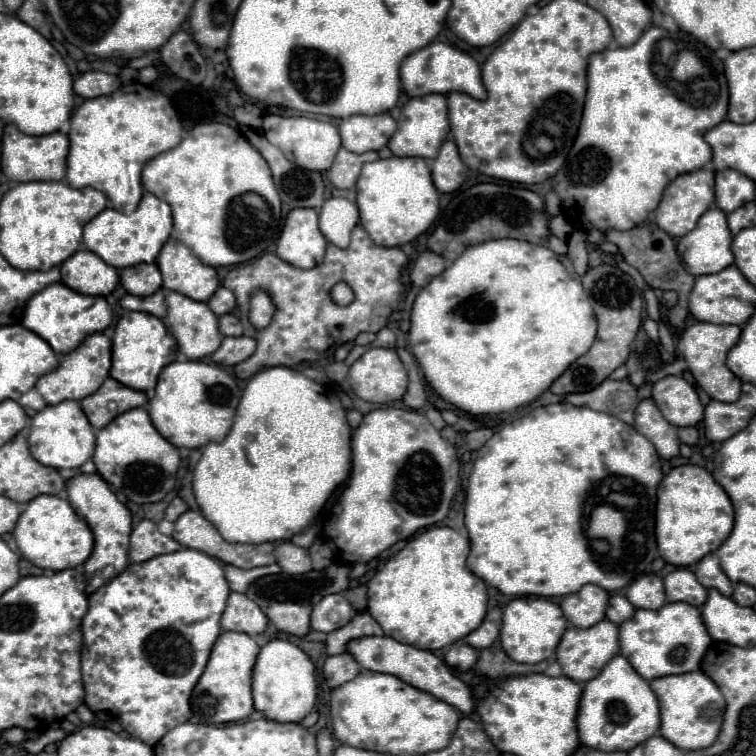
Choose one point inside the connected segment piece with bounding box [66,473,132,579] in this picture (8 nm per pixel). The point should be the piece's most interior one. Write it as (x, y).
(89, 495)

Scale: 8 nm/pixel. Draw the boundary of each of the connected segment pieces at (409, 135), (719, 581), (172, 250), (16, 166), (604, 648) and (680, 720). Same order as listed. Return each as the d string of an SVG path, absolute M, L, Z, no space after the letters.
M424 95L424 97L412 97L398 119L398 131L394 137L390 137L390 151L398 157L424 157L434 159L438 155L438 149L442 141L446 139L450 127L448 127L448 107L444 95Z
M710 553L710 555L706 555L704 559L700 559L698 565L696 565L696 569L694 569L694 575L698 577L698 581L700 581L706 589L714 587L714 589L718 589L722 595L726 595L726 597L730 597L732 591L734 591L732 581L730 581L730 579L722 573L722 569L720 569L720 561L718 561L716 553Z
M168 239L160 249L156 265L162 273L164 289L178 291L194 301L208 301L218 289L218 273L198 261L198 257L182 243Z
M6 125L2 135L2 171L12 181L62 181L66 173L68 145L70 141L64 133L30 137L14 125Z
M600 621L588 629L578 629L578 627L568 627L566 633L562 635L562 641L558 643L556 649L556 657L558 663L562 665L562 671L566 677L578 681L578 683L586 683L590 679L594 679L602 667L614 657L618 655L620 647L618 647L618 627L612 621Z
M692 671L692 673L682 673L682 675L670 675L670 677L658 677L650 681L652 691L658 697L660 703L660 715L662 715L662 725L660 725L660 735L666 737L670 743L684 751L696 751L710 747L722 727L722 715L724 715L724 697L714 685L710 677L706 677L702 671Z

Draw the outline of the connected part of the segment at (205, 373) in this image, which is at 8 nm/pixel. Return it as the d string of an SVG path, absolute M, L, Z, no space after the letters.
M174 361L160 373L156 395L148 403L148 413L158 433L172 445L194 449L210 441L222 441L228 435L238 401L240 389L228 371L204 361Z

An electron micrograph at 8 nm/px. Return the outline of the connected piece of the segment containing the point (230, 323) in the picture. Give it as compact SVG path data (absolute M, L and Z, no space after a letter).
M226 313L220 317L220 331L222 335L232 335L232 337L238 337L242 335L242 323L236 315L232 313Z

